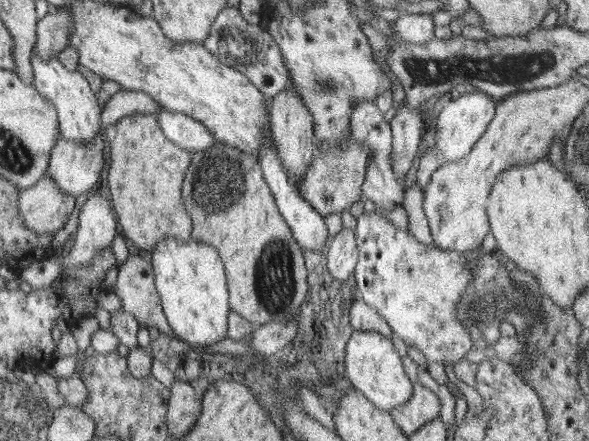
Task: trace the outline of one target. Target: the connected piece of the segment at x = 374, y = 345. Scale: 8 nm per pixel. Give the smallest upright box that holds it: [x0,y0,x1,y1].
[345,330,412,412]

